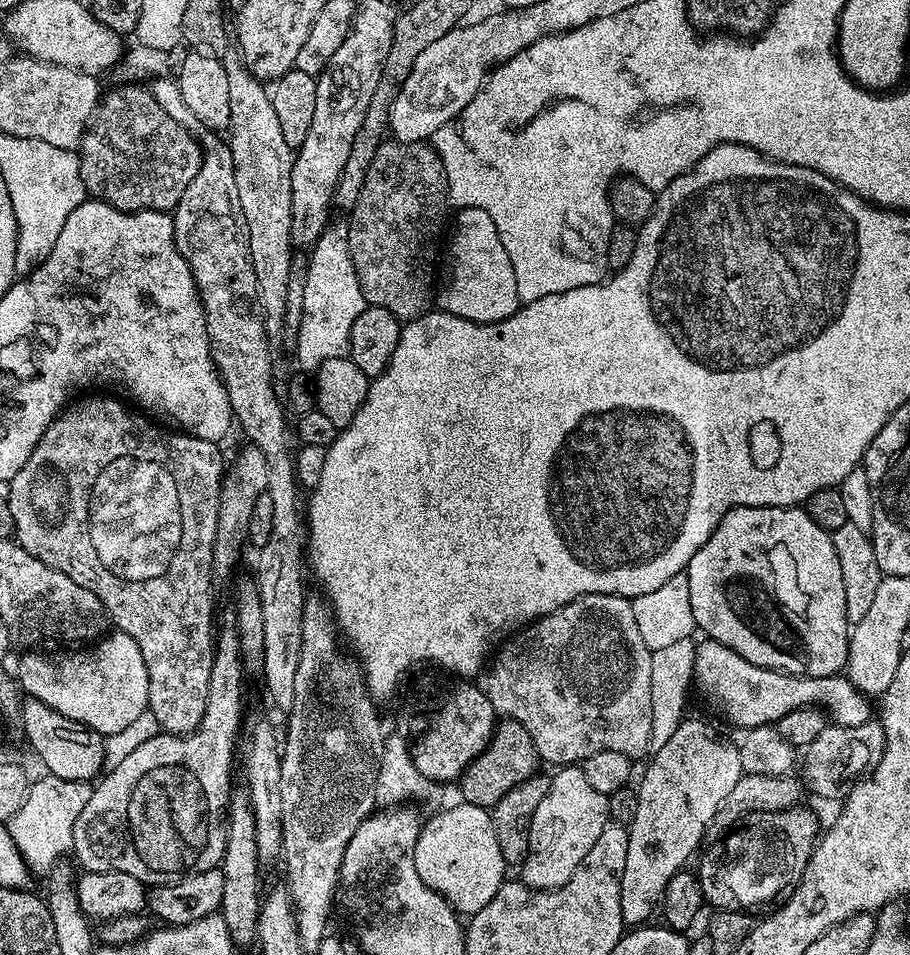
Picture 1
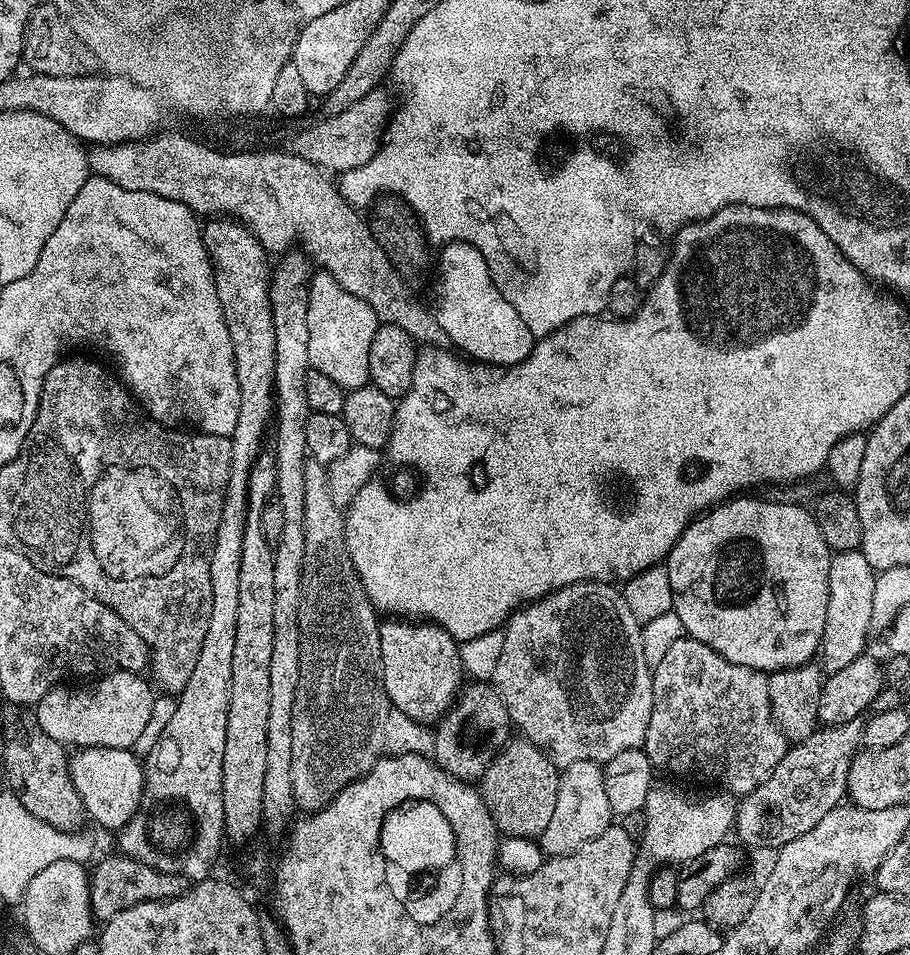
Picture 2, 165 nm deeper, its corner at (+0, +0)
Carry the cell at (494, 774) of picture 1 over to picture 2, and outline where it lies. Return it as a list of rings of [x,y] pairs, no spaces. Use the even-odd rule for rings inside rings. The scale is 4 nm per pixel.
[[[468,682],[451,710],[435,725],[432,756],[440,769],[455,780],[476,782],[508,743],[513,732],[514,725],[500,691],[488,682]]]

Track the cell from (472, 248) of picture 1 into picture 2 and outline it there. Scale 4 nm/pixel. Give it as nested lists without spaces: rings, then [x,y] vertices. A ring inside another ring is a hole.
[[[463,242],[453,243],[444,250],[444,265],[436,276],[430,307],[450,344],[452,340],[451,347],[476,362],[501,368],[521,364],[532,353],[534,337],[518,310],[514,310],[514,306],[502,298],[498,286],[494,286],[486,258],[482,258],[478,249]]]

